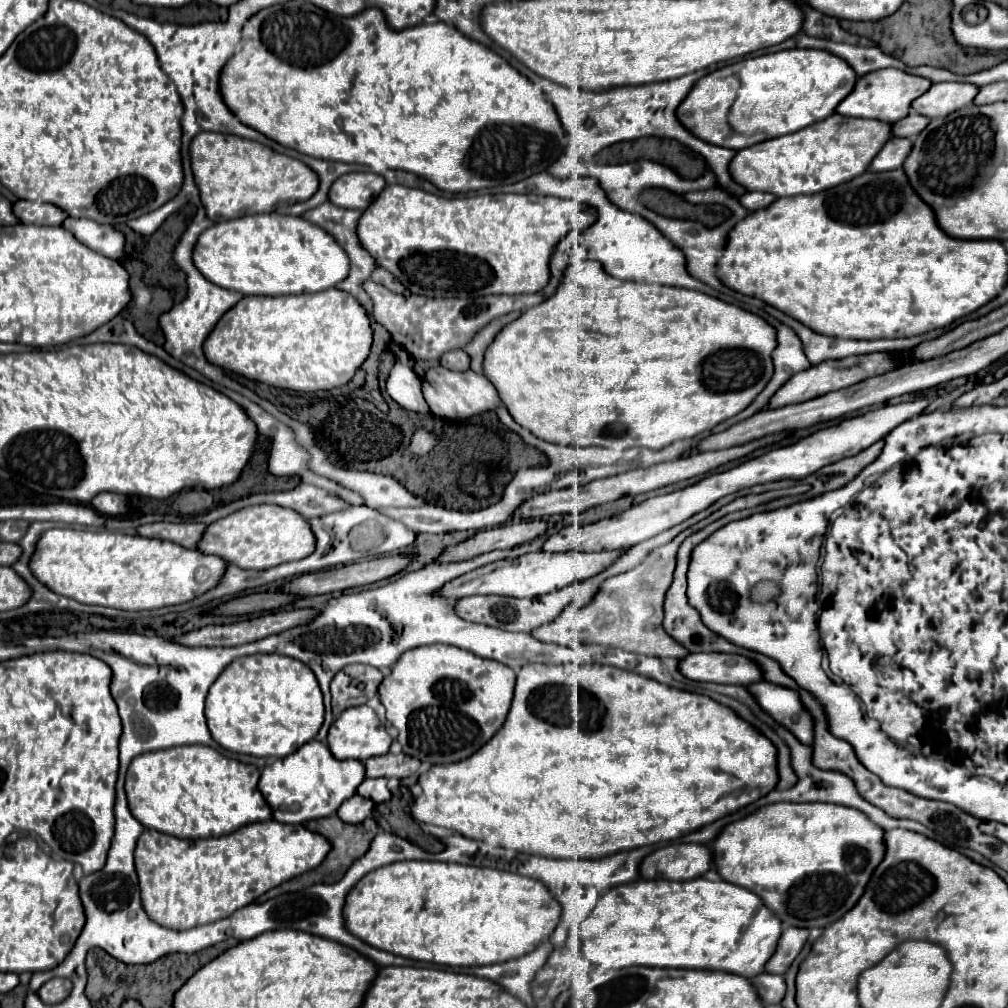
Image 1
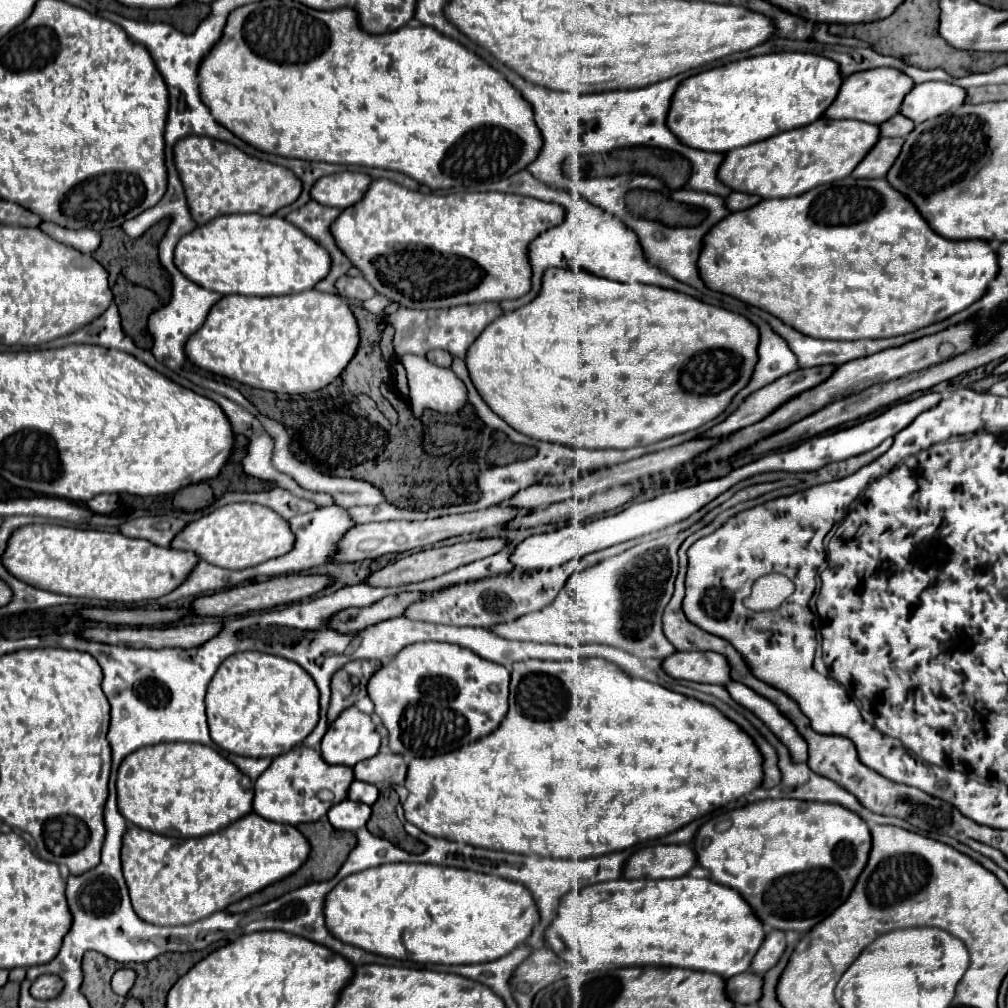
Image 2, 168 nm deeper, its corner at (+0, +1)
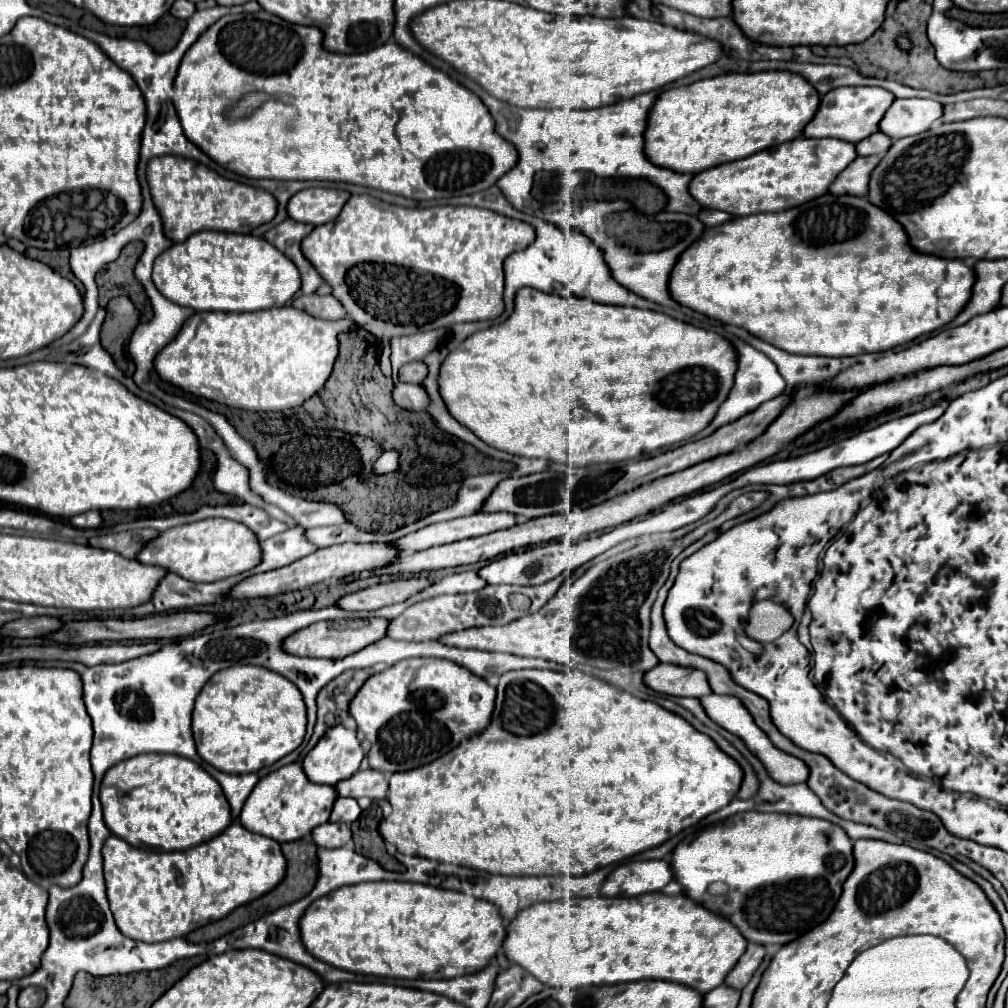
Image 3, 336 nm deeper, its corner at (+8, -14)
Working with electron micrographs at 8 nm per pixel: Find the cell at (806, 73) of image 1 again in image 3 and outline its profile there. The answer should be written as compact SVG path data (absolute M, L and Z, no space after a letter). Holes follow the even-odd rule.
M761 71L761 73L729 73L711 79L701 79L685 87L673 87L663 91L649 109L645 129L645 157L657 165L677 173L699 173L715 165L749 157L761 149L791 141L803 135L805 125L819 107L819 95L801 79L789 71Z

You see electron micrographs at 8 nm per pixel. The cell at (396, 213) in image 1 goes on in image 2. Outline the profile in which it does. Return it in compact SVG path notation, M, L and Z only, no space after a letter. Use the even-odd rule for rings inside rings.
M373 180L369 194L353 208L341 212L331 232L337 238L337 246L379 294L407 308L429 310L521 298L531 290L531 240L561 222L565 222L565 208L537 198L505 192L455 192L435 196L409 190L393 180Z

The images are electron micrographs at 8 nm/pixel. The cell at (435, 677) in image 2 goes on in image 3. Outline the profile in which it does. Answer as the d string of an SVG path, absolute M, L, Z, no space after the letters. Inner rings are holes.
M419 657L403 659L401 663L395 663L393 667L371 675L349 703L349 713L357 721L357 729L361 729L365 733L365 739L371 743L367 751L369 767L383 773L397 773L431 763L433 759L457 747L457 743L461 743L463 739L481 733L489 725L493 707L495 687L487 685L481 677L447 659Z

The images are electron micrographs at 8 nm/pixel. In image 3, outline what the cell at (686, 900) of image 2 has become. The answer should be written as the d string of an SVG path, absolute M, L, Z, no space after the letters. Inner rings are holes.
M673 879L661 891L645 893L641 897L583 897L565 898L553 903L537 903L519 911L507 927L503 941L505 957L523 967L547 987L579 989L587 985L617 985L643 979L661 979L687 985L699 993L707 993L723 985L725 975L745 951L745 937L719 915L705 911L683 895L683 887Z

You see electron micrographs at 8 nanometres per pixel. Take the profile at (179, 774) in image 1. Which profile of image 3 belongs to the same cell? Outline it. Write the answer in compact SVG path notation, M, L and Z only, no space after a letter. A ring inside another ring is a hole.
M141 753L113 765L101 781L99 799L109 831L139 849L189 849L213 839L231 821L221 785L195 761L177 755Z

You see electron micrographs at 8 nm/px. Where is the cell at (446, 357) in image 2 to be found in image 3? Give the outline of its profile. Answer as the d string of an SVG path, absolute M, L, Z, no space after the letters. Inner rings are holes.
M415 361L415 363L407 363L399 369L399 381L403 383L421 383L425 379L425 373L427 373L427 367L425 363L421 361Z

